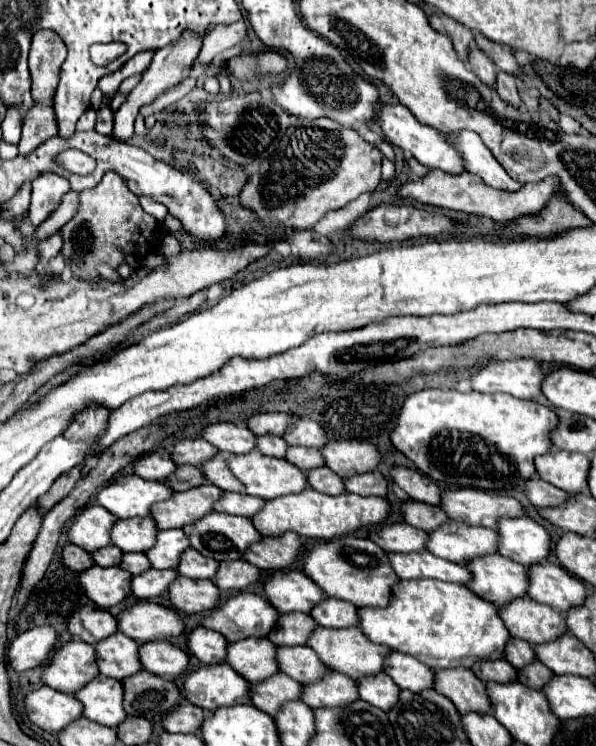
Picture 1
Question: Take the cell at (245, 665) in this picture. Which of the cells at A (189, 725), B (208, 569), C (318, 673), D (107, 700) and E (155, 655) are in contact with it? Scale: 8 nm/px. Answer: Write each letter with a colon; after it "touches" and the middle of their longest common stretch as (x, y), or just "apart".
A: apart
B: apart
C: touches (278, 660)
D: apart
E: apart

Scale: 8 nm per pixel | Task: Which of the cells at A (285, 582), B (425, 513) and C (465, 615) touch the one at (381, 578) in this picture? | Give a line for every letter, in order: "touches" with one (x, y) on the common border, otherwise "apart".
A: touches (314, 581)
B: apart
C: touches (386, 605)

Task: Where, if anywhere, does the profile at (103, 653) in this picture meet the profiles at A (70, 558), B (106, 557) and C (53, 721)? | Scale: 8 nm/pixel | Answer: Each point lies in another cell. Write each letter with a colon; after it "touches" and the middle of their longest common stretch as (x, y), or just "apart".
A: apart
B: apart
C: apart

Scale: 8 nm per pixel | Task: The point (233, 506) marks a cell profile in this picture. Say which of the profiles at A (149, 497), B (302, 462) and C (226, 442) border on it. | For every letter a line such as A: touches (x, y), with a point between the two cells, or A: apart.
A: apart
B: apart
C: apart

